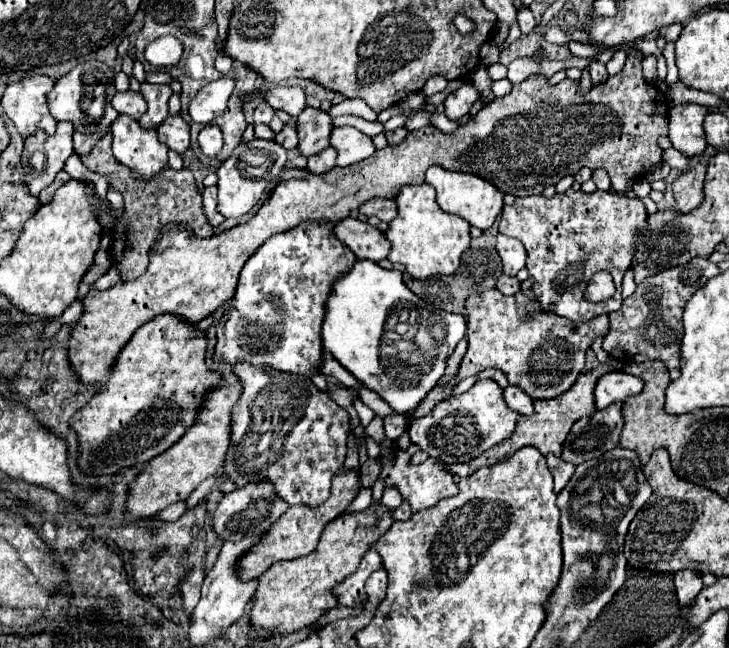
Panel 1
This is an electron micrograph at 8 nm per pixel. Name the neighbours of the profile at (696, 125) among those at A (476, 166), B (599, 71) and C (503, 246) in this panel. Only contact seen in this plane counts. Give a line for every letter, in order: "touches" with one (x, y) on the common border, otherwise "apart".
A: touches (667, 126)
B: apart
C: apart

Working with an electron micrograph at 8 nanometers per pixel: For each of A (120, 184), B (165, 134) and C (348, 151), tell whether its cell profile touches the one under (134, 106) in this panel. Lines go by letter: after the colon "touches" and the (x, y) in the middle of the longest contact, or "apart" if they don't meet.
A: apart
B: apart
C: apart

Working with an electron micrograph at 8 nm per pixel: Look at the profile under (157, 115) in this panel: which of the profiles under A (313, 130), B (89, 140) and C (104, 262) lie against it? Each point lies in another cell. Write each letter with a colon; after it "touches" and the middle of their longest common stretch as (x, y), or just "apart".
A: apart
B: apart
C: apart

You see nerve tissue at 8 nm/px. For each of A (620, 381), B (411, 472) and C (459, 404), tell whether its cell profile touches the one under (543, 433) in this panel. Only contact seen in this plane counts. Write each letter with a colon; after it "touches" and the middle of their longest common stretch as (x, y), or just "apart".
A: touches (596, 384)
B: touches (448, 470)
C: touches (487, 449)

